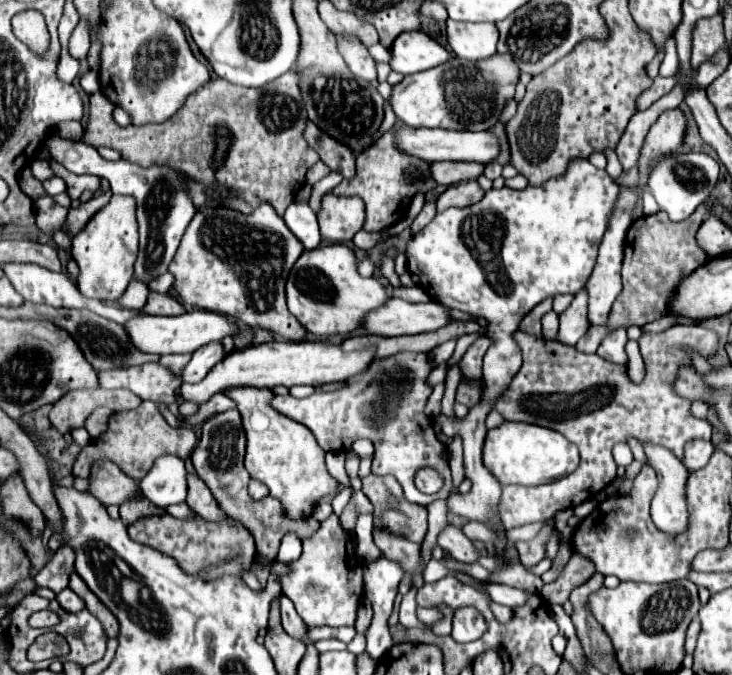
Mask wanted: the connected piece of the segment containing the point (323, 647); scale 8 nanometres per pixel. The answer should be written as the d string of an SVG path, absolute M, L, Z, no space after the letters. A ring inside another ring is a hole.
M324 639L324 641L316 641L314 643L316 645L316 649L322 653L322 651L342 651L342 649L346 649L346 643L342 643L342 641L338 641L338 639Z

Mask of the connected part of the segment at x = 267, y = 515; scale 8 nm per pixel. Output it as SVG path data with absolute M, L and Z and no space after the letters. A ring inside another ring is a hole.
M232 409L226 413L218 413L218 415L210 417L208 421L204 421L198 447L194 449L190 459L194 463L198 477L208 485L208 489L212 491L216 501L222 505L222 509L232 519L238 519L254 535L260 559L272 563L276 559L280 541L288 531L294 531L294 533L298 533L300 539L306 539L318 529L320 523L314 519L296 521L296 519L286 517L286 511L282 509L280 501L274 497L266 497L264 501L250 499L248 491L246 491L250 475L244 469L244 453L246 453L246 433L242 429L242 417L236 409Z

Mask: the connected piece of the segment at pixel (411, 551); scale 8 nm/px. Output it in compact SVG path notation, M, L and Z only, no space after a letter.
M382 527L374 529L374 543L382 551L382 557L398 561L406 573L412 573L412 569L418 567L420 545L406 541L404 537L398 537Z

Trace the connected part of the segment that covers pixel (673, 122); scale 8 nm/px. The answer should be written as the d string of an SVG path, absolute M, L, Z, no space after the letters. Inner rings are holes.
M680 109L664 111L658 117L658 121L650 127L646 135L640 161L638 161L638 169L644 173L644 177L648 175L652 161L672 153L682 143L684 129L686 129L686 117L682 115Z

